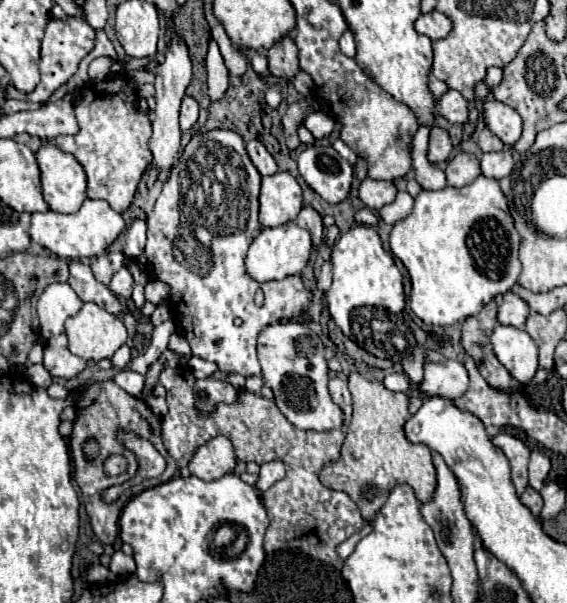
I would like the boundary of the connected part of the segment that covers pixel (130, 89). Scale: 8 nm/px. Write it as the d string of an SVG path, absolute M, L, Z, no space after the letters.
M108 76L102 82L86 84L80 88L80 98L74 104L76 122L80 126L78 134L44 138L62 152L72 154L82 164L88 180L88 198L102 198L116 212L124 212L132 204L138 182L152 162L148 146L152 124L138 108L136 100L138 96L132 82L120 76Z

